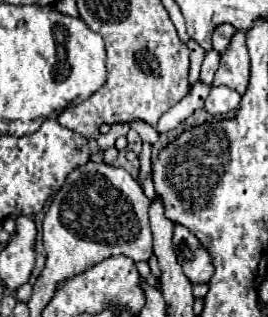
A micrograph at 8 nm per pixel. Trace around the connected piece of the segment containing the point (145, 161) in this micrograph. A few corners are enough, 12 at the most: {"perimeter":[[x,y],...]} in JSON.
{"perimeter":[[143,144],[141,174],[143,180],[151,172],[151,146]]}

